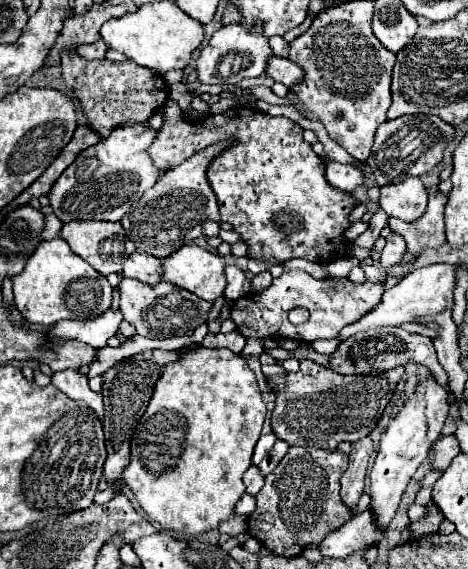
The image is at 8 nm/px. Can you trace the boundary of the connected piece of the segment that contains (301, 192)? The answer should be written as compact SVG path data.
M169 100L163 110L163 126L155 136L155 142L147 148L153 164L163 172L179 166L199 150L229 140L229 150L221 152L211 160L207 168L207 180L213 188L221 222L231 222L233 228L241 234L241 238L249 244L251 258L265 258L271 262L283 262L287 258L307 258L319 262L333 262L337 258L347 256L349 244L343 240L343 230L349 226L349 212L359 204L351 194L335 190L325 180L325 162L311 150L311 144L303 140L303 128L285 116L269 116L255 106L237 104L223 114L209 114L199 122L185 120L179 104Z

